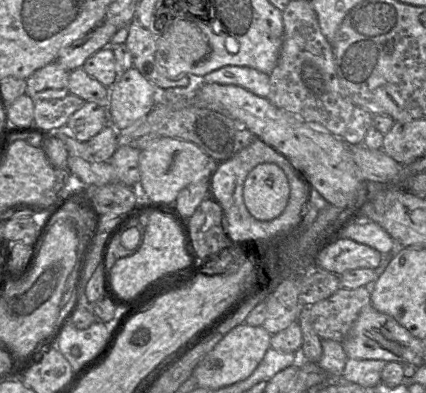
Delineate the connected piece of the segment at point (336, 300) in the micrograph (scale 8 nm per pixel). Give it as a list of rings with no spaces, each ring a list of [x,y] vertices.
[[[340,288],[330,297],[310,308],[310,321],[321,339],[342,343],[348,336],[361,310],[371,304],[371,288]]]

